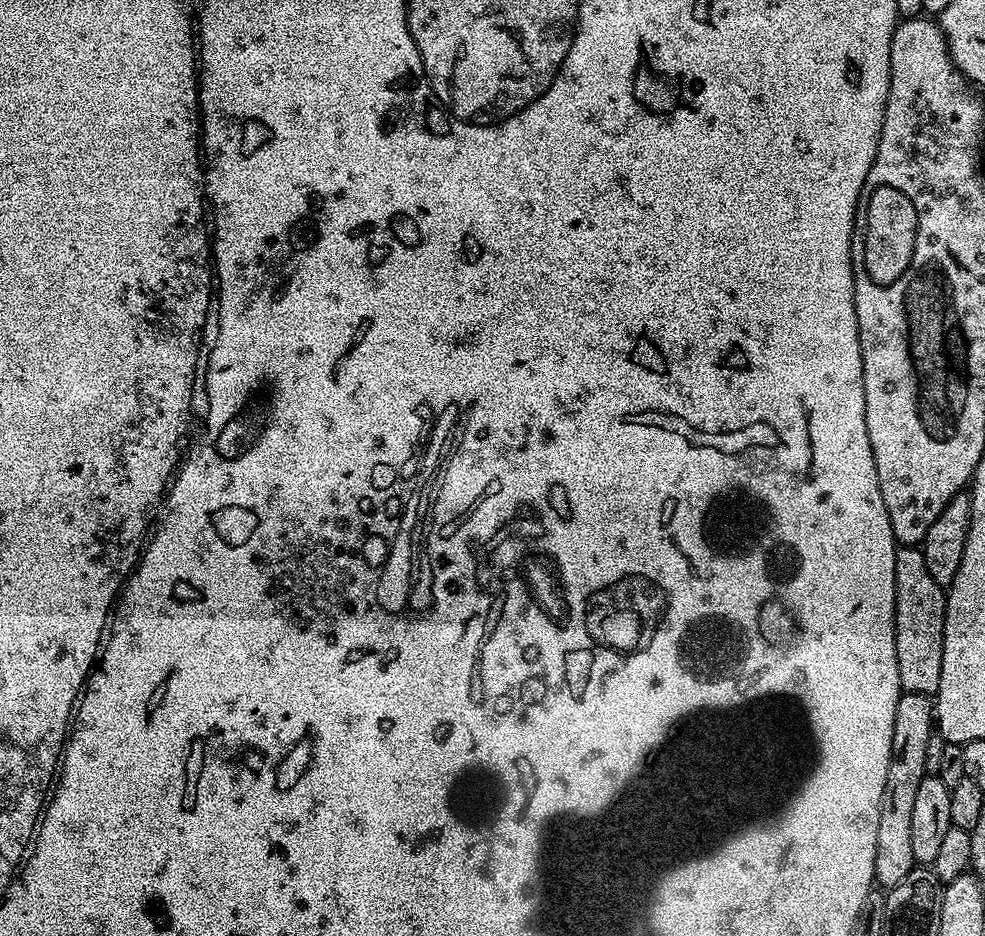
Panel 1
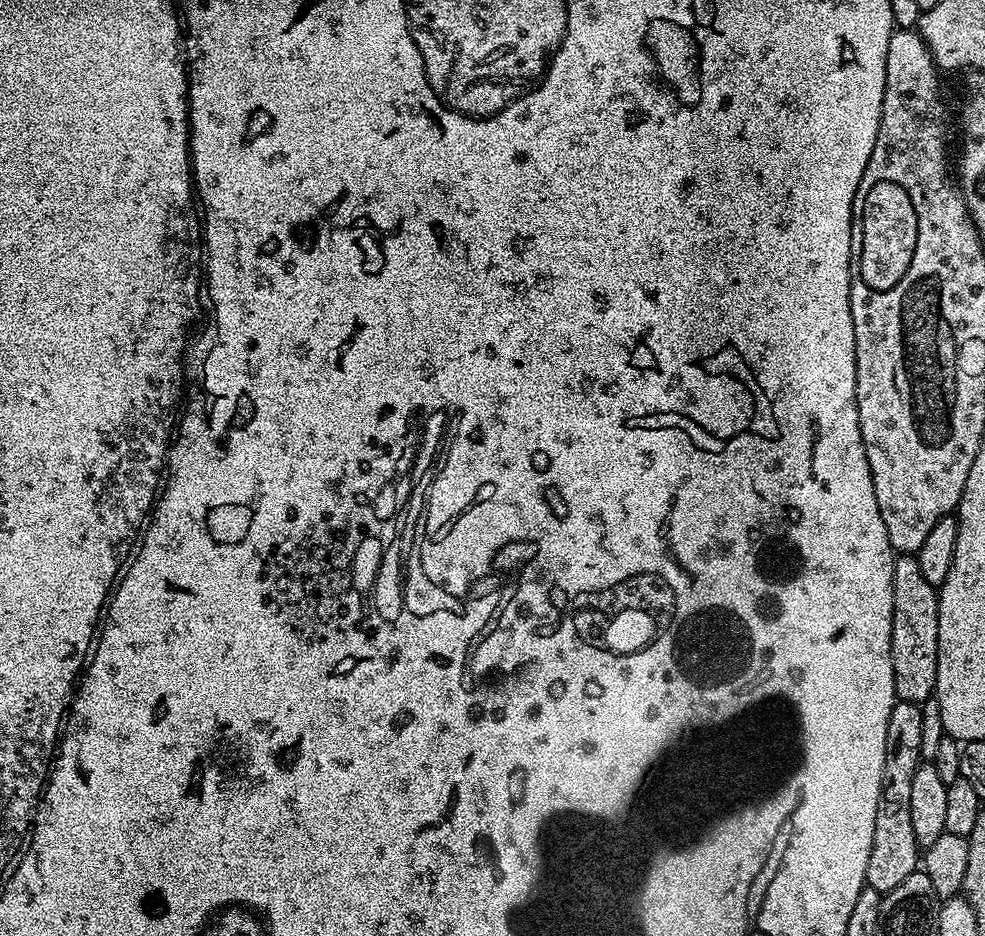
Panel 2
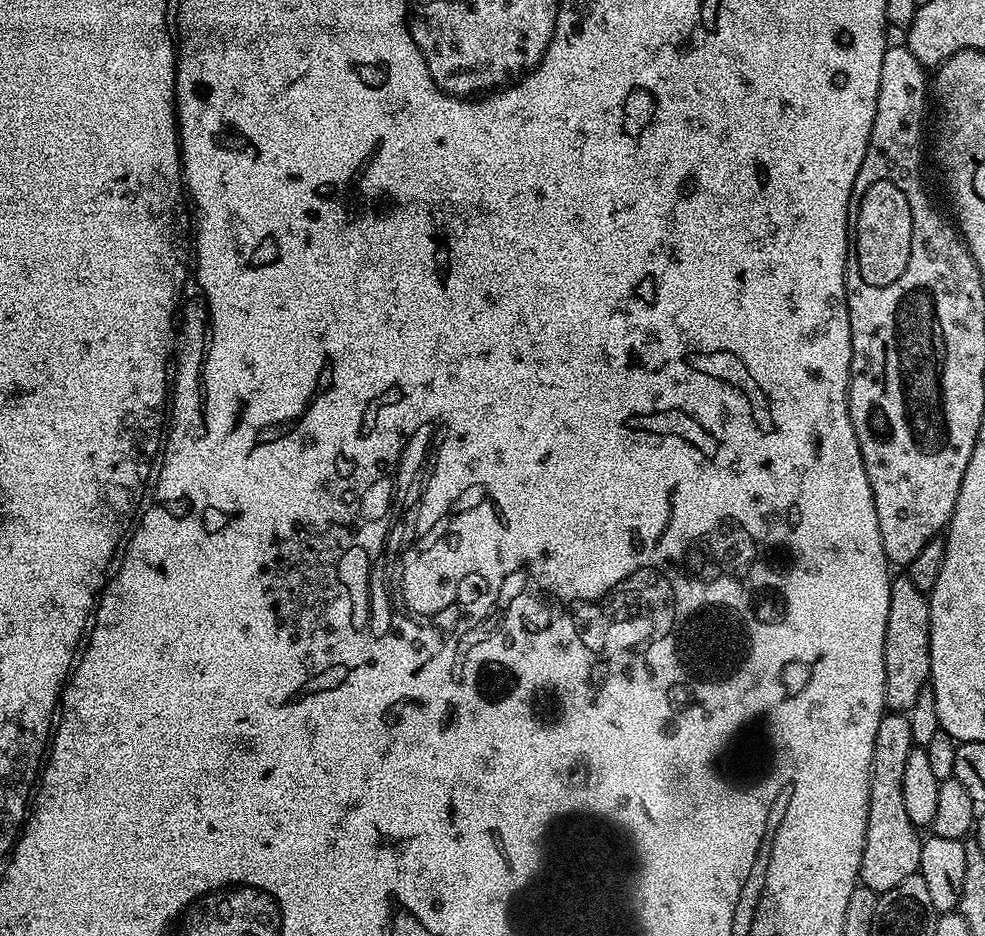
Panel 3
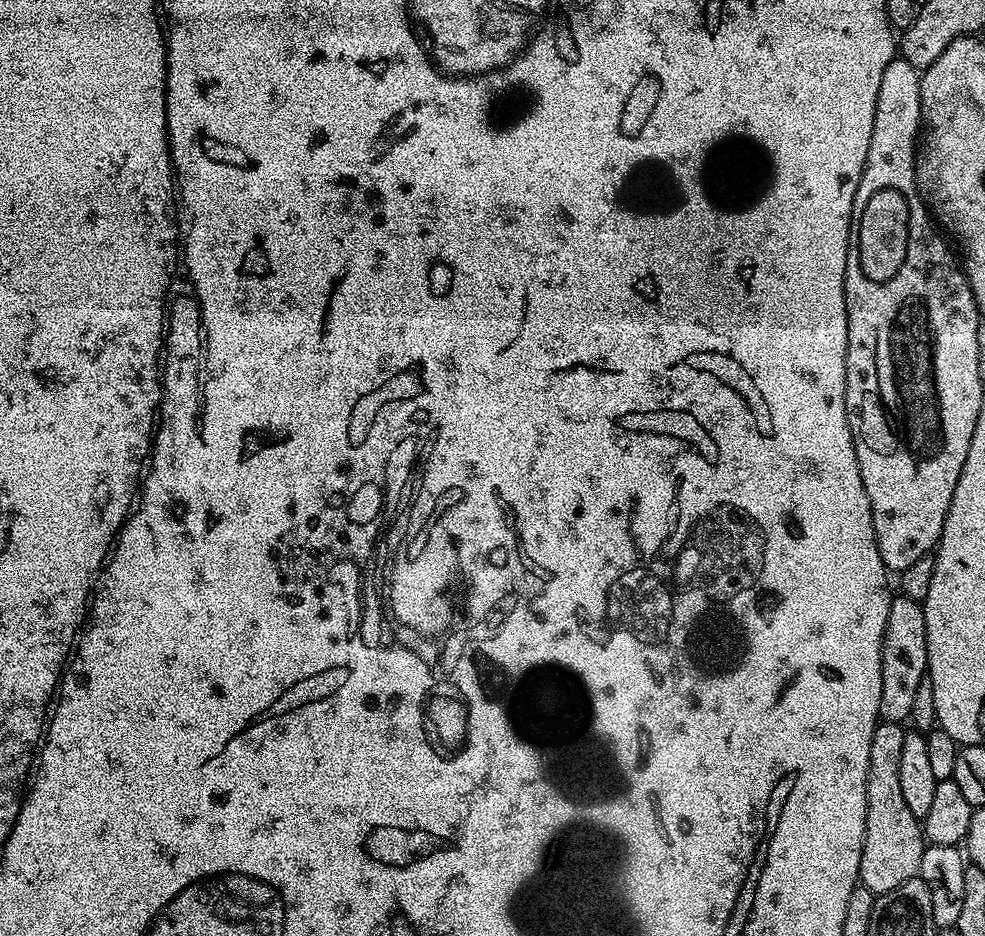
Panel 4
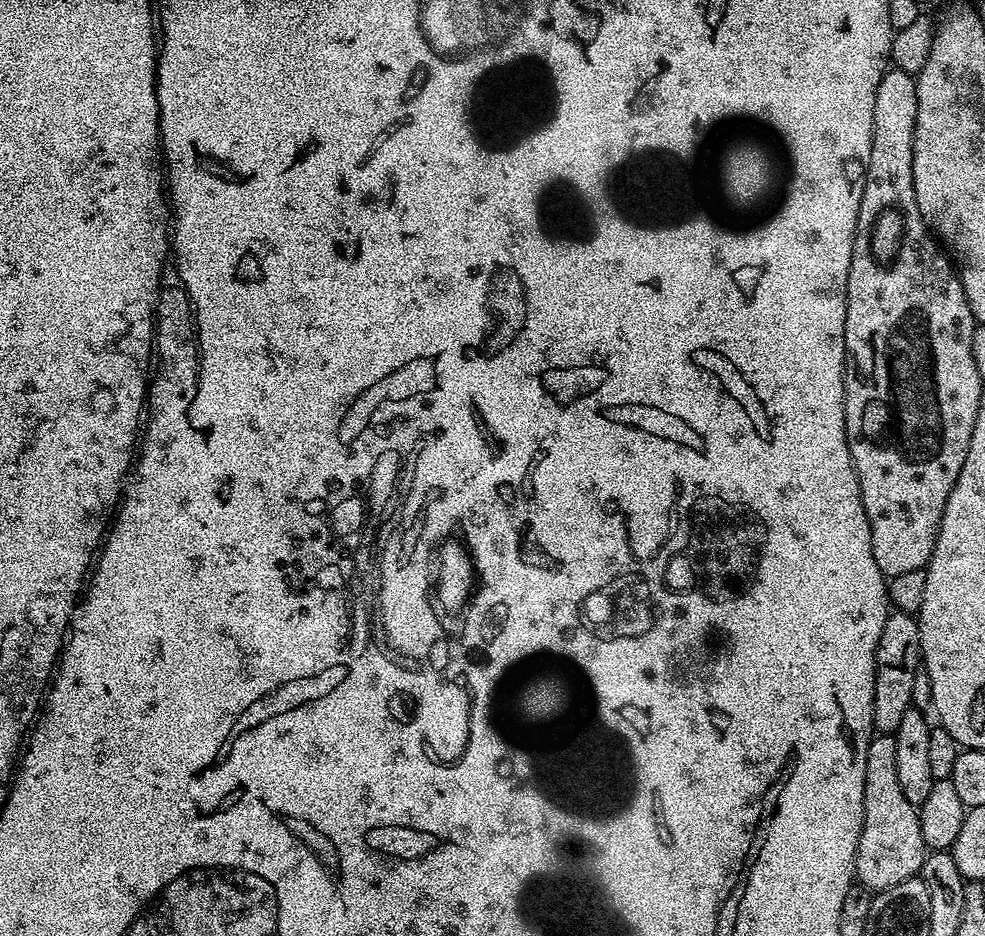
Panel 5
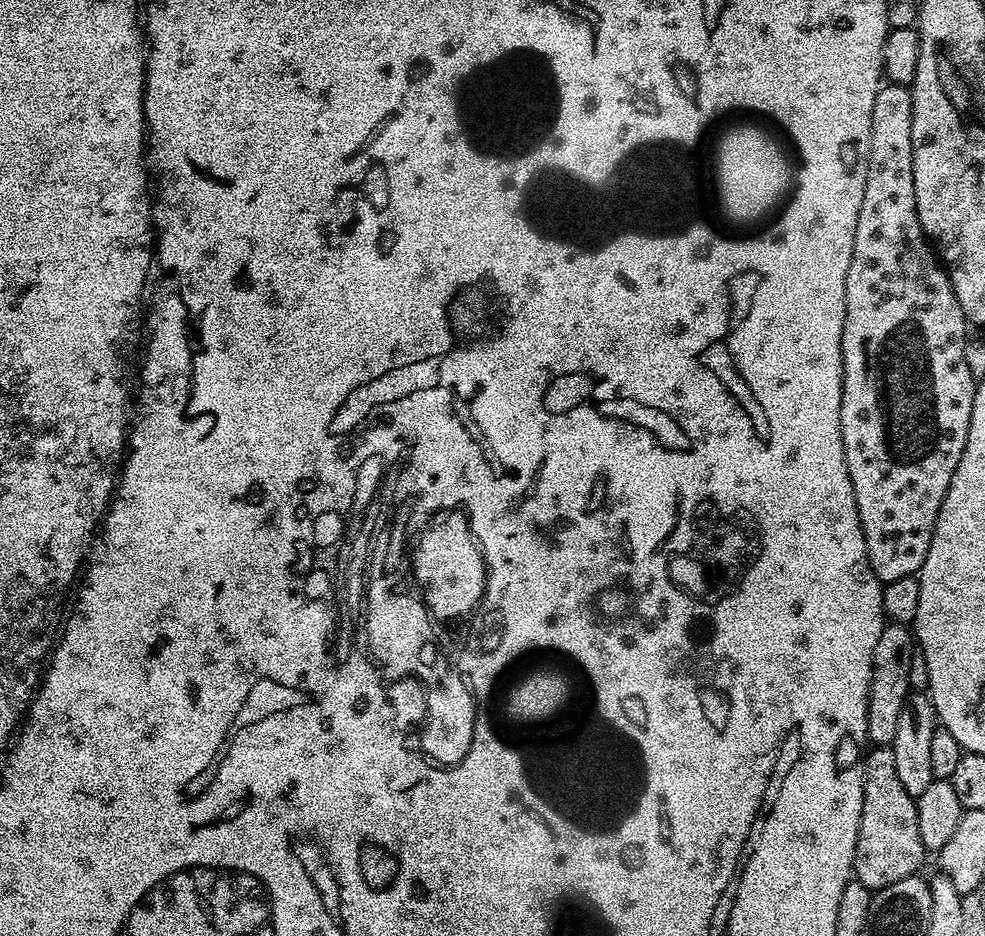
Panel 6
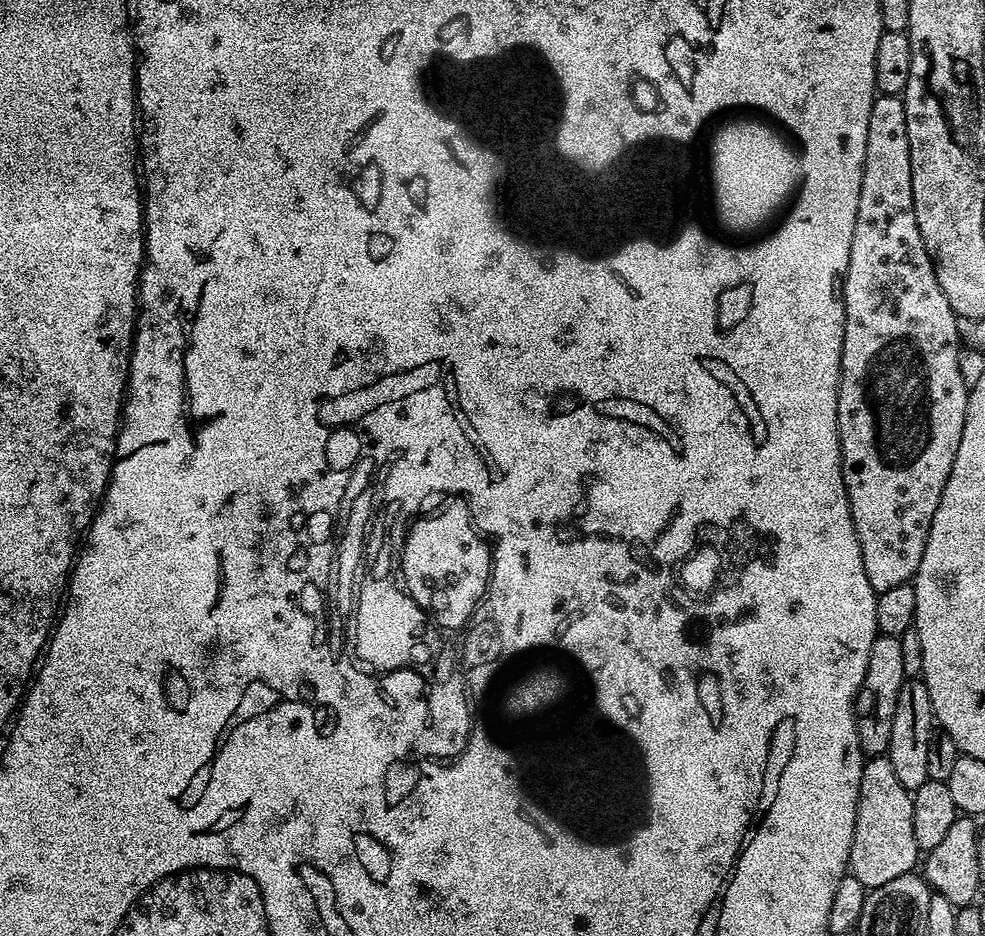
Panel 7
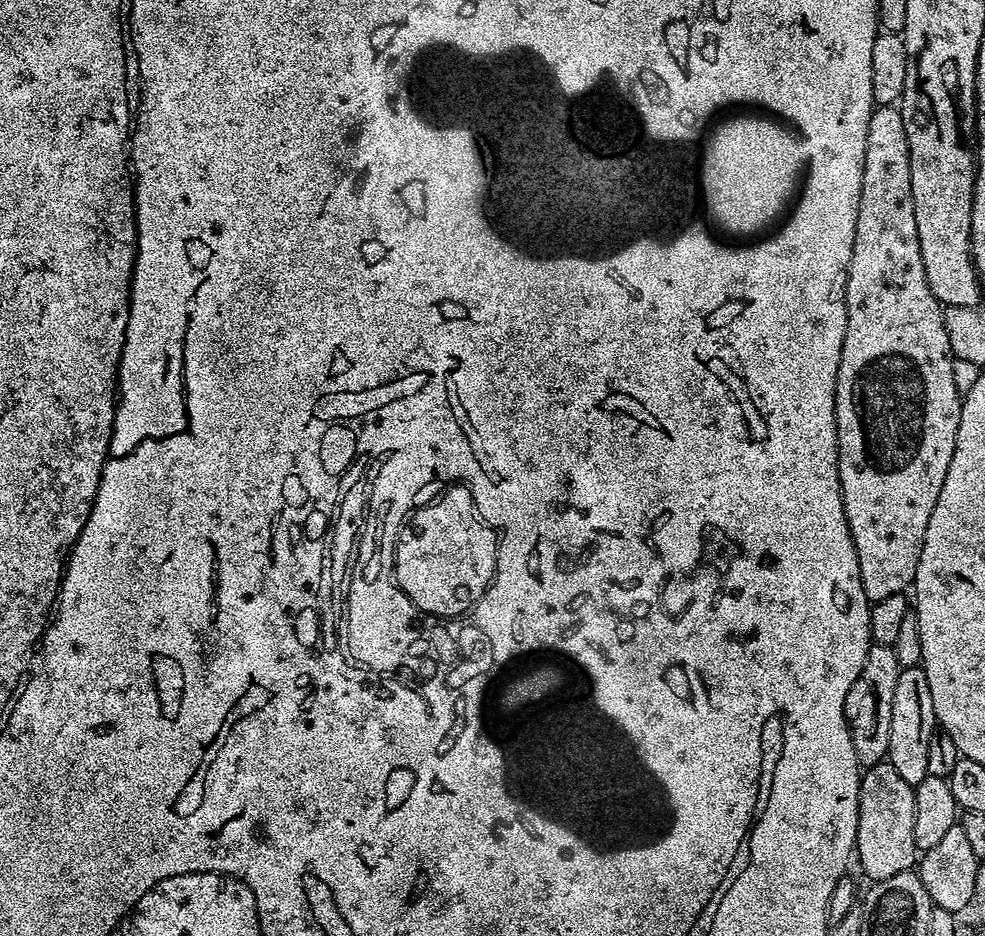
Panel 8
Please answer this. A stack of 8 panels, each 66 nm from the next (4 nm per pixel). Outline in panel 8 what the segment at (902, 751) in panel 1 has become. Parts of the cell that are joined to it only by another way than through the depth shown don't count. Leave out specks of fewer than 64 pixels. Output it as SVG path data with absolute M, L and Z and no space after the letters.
M890 763L875 764L860 773L858 790L858 834L855 859L869 876L869 881L894 878L894 874L913 871L918 860L914 842L915 787L898 775Z

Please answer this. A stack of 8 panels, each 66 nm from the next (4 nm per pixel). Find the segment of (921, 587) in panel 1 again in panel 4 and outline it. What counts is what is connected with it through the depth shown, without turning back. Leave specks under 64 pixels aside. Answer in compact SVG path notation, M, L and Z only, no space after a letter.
M902 594L892 596L890 610L886 614L880 657L882 658L880 720L889 724L907 721L913 709L913 699L916 696L917 687L922 678L928 675L926 618L921 601L911 600Z

